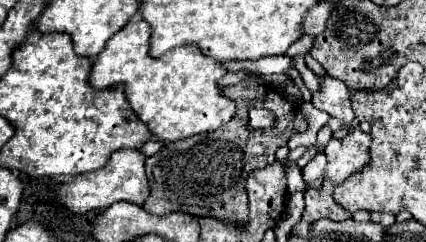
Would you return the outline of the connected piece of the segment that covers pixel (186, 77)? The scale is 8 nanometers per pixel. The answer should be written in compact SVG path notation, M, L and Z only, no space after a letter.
M144 19L130 21L92 61L88 81L94 89L120 85L126 91L132 111L148 125L150 135L162 143L174 143L198 133L216 131L234 117L236 103L224 97L216 85L216 81L226 75L222 63L204 57L196 45L182 45L168 51L164 57L152 59L148 55L148 43L150 25Z

